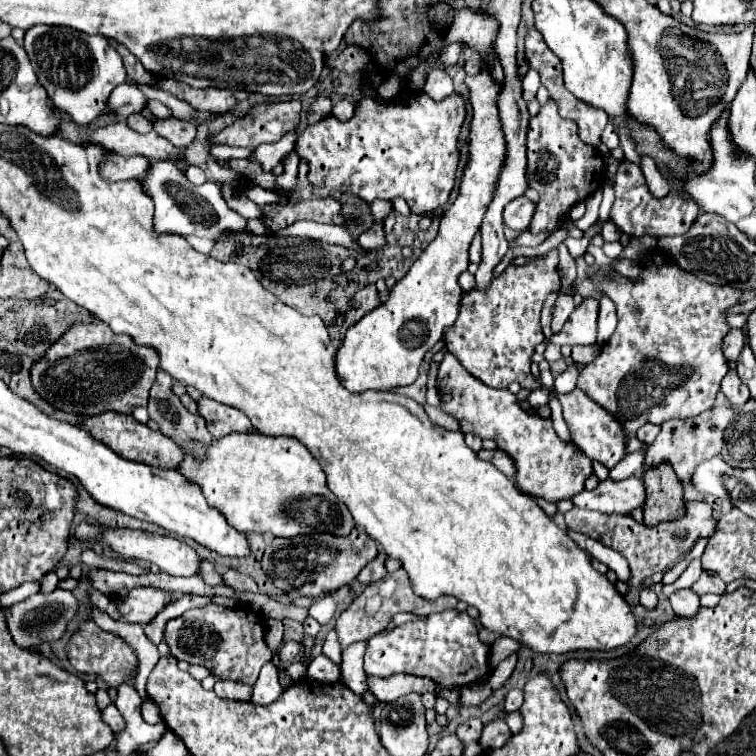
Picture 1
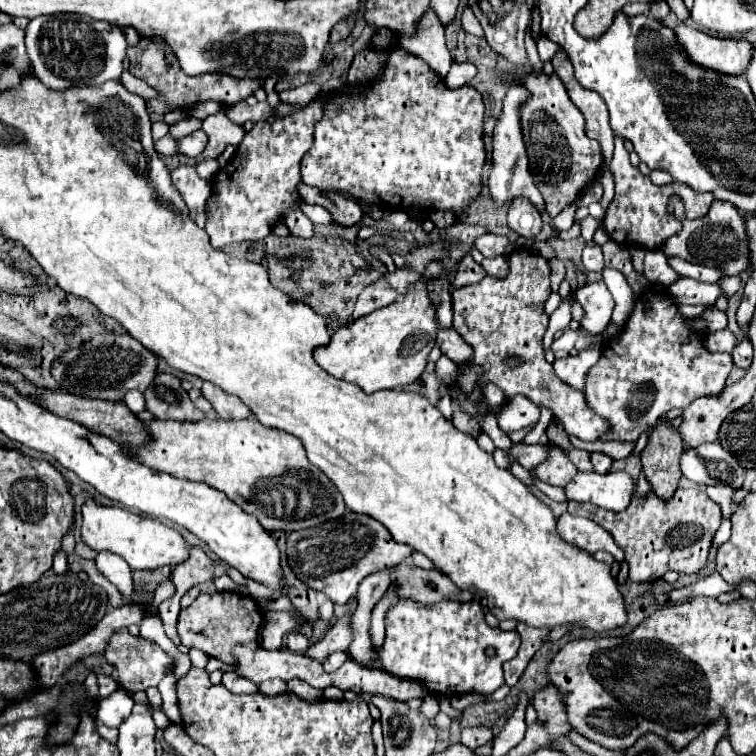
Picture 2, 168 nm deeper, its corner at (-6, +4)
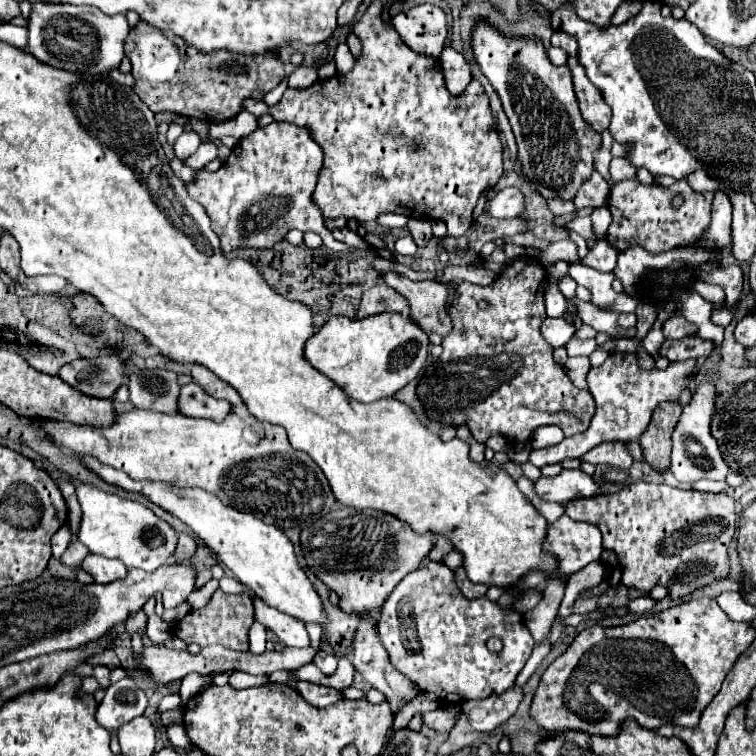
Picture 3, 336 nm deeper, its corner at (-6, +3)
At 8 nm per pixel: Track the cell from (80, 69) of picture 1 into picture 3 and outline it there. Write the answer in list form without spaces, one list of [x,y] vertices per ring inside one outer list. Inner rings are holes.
[[[33,4],[29,16],[29,42],[27,50],[53,68],[67,72],[85,74],[109,74],[119,68],[123,60],[123,42],[129,34],[127,18],[107,16],[93,6],[71,6],[71,4]]]

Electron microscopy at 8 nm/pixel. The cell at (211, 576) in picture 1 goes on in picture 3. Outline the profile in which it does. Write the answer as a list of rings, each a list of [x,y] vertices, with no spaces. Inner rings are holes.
[[[181,534],[181,536],[179,536],[177,550],[175,550],[175,560],[177,560],[177,562],[191,560],[191,558],[193,558],[193,554],[195,554],[195,550],[197,550],[195,540],[193,540],[189,534]]]

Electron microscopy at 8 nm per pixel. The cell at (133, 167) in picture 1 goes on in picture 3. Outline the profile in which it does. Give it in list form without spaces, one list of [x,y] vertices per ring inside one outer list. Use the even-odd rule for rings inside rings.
[[[187,130],[187,132],[183,132],[183,134],[175,140],[175,144],[173,144],[175,156],[177,156],[179,160],[185,160],[187,156],[191,156],[191,154],[199,148],[199,144],[201,144],[201,138],[199,138],[193,130]]]

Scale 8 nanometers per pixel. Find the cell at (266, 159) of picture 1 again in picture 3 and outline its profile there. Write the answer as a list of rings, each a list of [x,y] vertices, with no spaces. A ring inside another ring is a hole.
[[[271,122],[269,126],[257,128],[257,132],[241,138],[217,172],[205,168],[197,170],[197,180],[187,184],[187,192],[207,210],[213,232],[221,240],[223,254],[237,248],[273,248],[273,244],[283,240],[293,228],[305,232],[303,242],[309,248],[319,248],[323,238],[323,246],[337,252],[351,252],[355,248],[333,238],[323,224],[321,210],[313,204],[311,194],[321,164],[323,152],[313,140],[309,128],[289,122]]]

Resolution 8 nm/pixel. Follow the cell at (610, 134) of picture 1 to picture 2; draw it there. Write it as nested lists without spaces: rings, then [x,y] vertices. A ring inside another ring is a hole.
[[[615,137],[613,161],[611,161],[611,173],[615,177],[615,197],[603,217],[603,229],[607,235],[623,245],[623,247],[643,247],[643,249],[659,249],[669,235],[675,235],[681,231],[681,221],[667,213],[667,201],[673,193],[681,195],[685,201],[685,213],[687,219],[699,219],[709,211],[709,205],[713,201],[713,195],[709,193],[697,193],[691,187],[685,187],[681,183],[669,183],[669,185],[653,185],[649,177],[645,177],[637,167],[629,163],[629,152],[623,147],[623,138]]]

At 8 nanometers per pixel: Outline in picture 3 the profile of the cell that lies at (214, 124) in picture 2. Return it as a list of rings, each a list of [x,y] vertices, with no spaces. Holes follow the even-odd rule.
[[[207,142],[207,144],[201,144],[201,148],[199,148],[193,156],[189,156],[189,158],[185,160],[185,164],[191,166],[193,170],[201,170],[201,168],[203,168],[207,162],[211,162],[213,158],[217,158],[217,146],[211,144],[211,142]]]

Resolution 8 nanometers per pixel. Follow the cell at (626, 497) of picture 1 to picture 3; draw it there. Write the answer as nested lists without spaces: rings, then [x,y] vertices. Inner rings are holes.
[[[563,470],[555,478],[541,476],[535,482],[535,492],[543,500],[551,500],[551,502],[569,502],[577,498],[593,498],[603,494],[599,492],[597,482],[583,470]]]

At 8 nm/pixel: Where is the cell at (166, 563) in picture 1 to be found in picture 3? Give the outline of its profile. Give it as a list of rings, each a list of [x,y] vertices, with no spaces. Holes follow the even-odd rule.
[[[79,484],[77,498],[83,510],[77,538],[89,548],[89,552],[105,558],[119,558],[127,568],[139,568],[145,572],[157,570],[173,556],[177,548],[175,530],[165,520],[157,518],[147,506],[119,498],[115,494],[107,494],[91,484]]]

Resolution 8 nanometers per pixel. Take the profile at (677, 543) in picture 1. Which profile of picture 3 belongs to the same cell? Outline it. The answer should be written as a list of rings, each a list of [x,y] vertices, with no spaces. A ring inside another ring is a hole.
[[[635,482],[625,486],[617,494],[597,496],[597,498],[581,498],[571,500],[565,506],[565,512],[573,520],[595,524],[603,534],[603,548],[615,550],[619,562],[623,566],[621,582],[629,588],[637,588],[649,592],[655,584],[663,584],[669,588],[673,596],[685,596],[701,586],[707,586],[719,578],[723,578],[729,570],[727,566],[727,544],[735,532],[735,500],[727,494],[709,494],[697,490],[679,490],[667,484],[647,484]]]

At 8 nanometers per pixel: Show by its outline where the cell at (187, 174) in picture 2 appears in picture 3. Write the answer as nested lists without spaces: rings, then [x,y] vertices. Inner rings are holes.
[[[171,160],[171,168],[173,168],[173,172],[185,182],[185,184],[189,184],[189,182],[195,182],[195,178],[197,178],[197,172],[193,170],[193,168],[189,168],[185,162],[181,162],[181,160]]]

